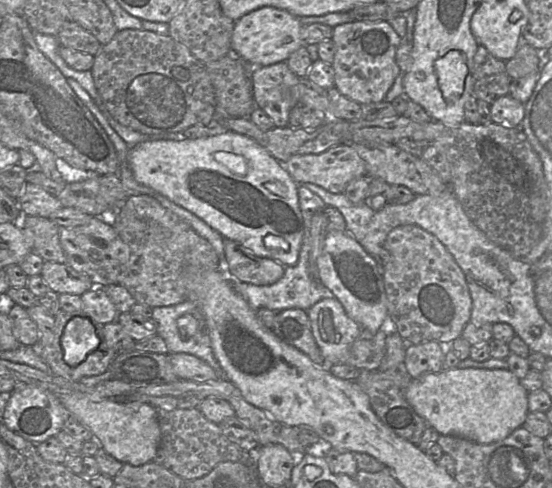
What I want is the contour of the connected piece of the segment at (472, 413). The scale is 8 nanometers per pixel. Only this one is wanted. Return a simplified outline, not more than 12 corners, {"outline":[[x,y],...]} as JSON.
{"outline":[[508,369],[411,379],[404,397],[440,435],[490,444],[521,427]]}

